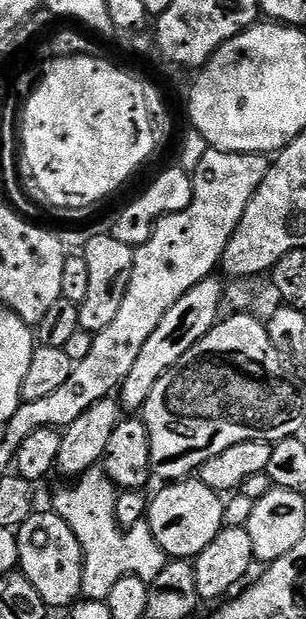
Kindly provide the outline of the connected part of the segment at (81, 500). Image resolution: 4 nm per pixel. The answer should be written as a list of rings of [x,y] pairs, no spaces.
[[[103,466],[91,467],[85,475],[79,476],[72,488],[64,487],[50,503],[51,510],[74,529],[74,537],[82,545],[84,568],[82,569],[82,596],[84,599],[106,601],[110,589],[122,581],[122,577],[136,575],[145,581],[151,581],[162,573],[168,564],[168,556],[154,541],[154,533],[148,522],[139,523],[137,527],[123,528],[116,521],[115,506],[104,507],[104,483],[106,476]]]

